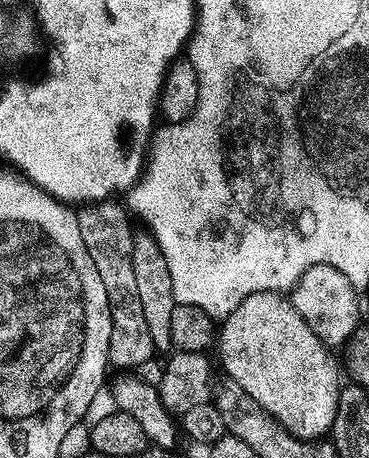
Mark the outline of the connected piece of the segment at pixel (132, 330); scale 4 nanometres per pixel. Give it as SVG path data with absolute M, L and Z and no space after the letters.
M105 199L88 203L79 210L78 227L82 231L82 243L86 243L86 251L90 251L90 259L94 259L94 267L98 267L98 275L106 287L106 295L110 303L112 316L112 334L108 348L109 366L120 368L120 371L135 371L142 363L153 360L154 346L150 335L150 327L146 325L146 315L142 315L142 302L138 300L138 283L134 283L134 263L132 262L132 235L134 226L128 222L130 213L116 199Z

